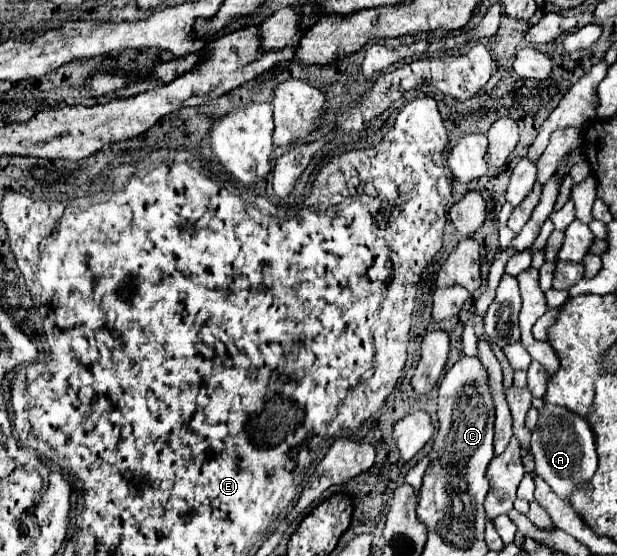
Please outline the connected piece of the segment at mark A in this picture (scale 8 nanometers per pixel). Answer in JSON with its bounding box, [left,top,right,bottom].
[531,400,597,498]

